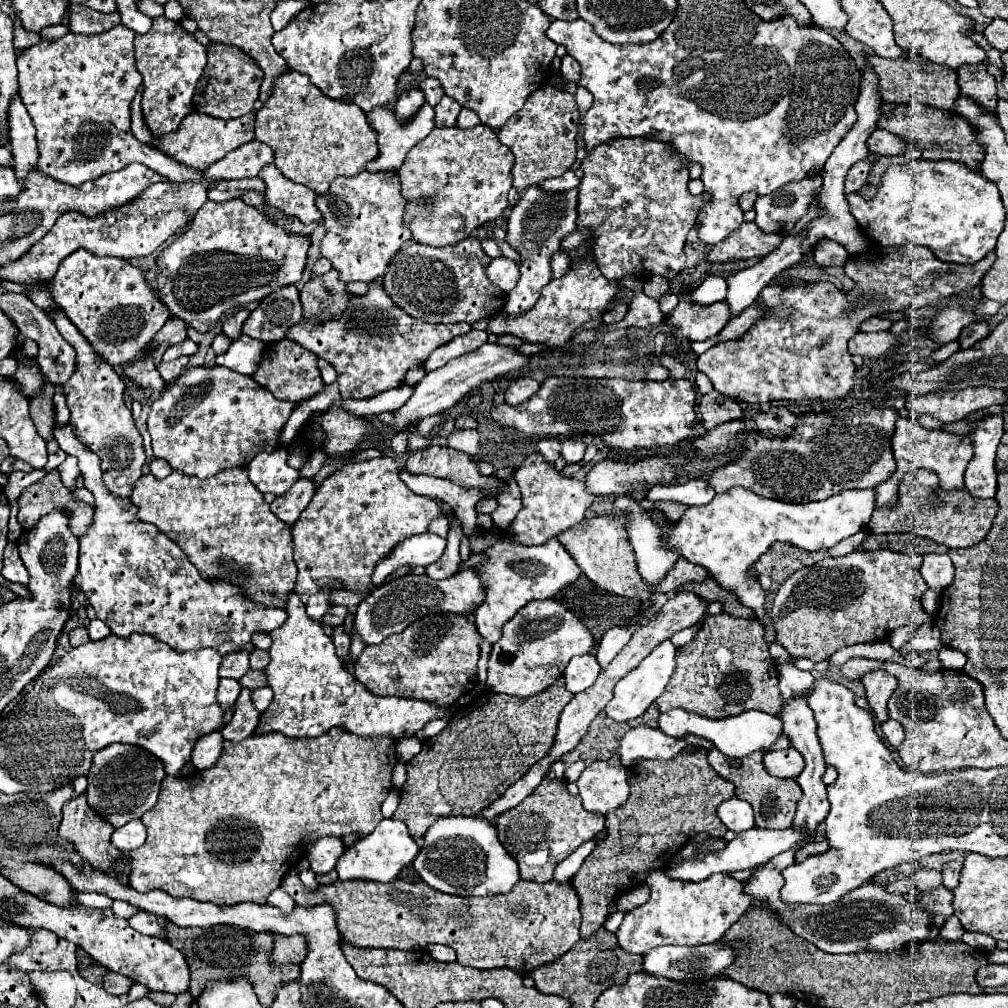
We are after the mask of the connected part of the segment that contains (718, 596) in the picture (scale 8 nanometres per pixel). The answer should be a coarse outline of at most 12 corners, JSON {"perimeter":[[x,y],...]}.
{"perimeter":[[713,578],[681,586],[703,602],[721,602],[723,612],[733,614],[733,594]]}

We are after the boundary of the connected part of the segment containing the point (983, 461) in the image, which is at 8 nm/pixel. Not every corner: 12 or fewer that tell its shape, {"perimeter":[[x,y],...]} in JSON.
{"perimeter":[[989,414],[971,432],[975,456],[965,488],[979,498],[995,498],[995,452],[1003,418]]}

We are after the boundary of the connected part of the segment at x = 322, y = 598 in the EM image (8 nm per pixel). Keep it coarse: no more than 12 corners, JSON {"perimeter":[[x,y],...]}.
{"perimeter":[[329,592],[309,596],[307,614],[321,622]]}

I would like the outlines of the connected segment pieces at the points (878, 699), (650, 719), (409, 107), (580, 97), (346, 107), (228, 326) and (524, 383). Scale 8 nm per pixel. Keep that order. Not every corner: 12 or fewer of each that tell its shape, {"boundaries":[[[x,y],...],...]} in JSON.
{"boundaries":[[[885,670],[861,678],[879,722],[887,720],[887,700],[897,678]],[[653,704],[643,716],[629,720],[631,728],[639,724],[657,726],[659,710]],[[419,88],[401,92],[395,112],[401,120],[421,108],[423,98]],[[583,86],[575,92],[579,112],[585,114],[591,106],[591,94]],[[281,74],[257,140],[291,182],[327,194],[377,158],[353,104]],[[247,308],[237,310],[223,322],[223,332],[237,340],[243,322],[249,316]],[[517,378],[505,390],[505,402],[523,404],[539,390],[533,378]]]}

